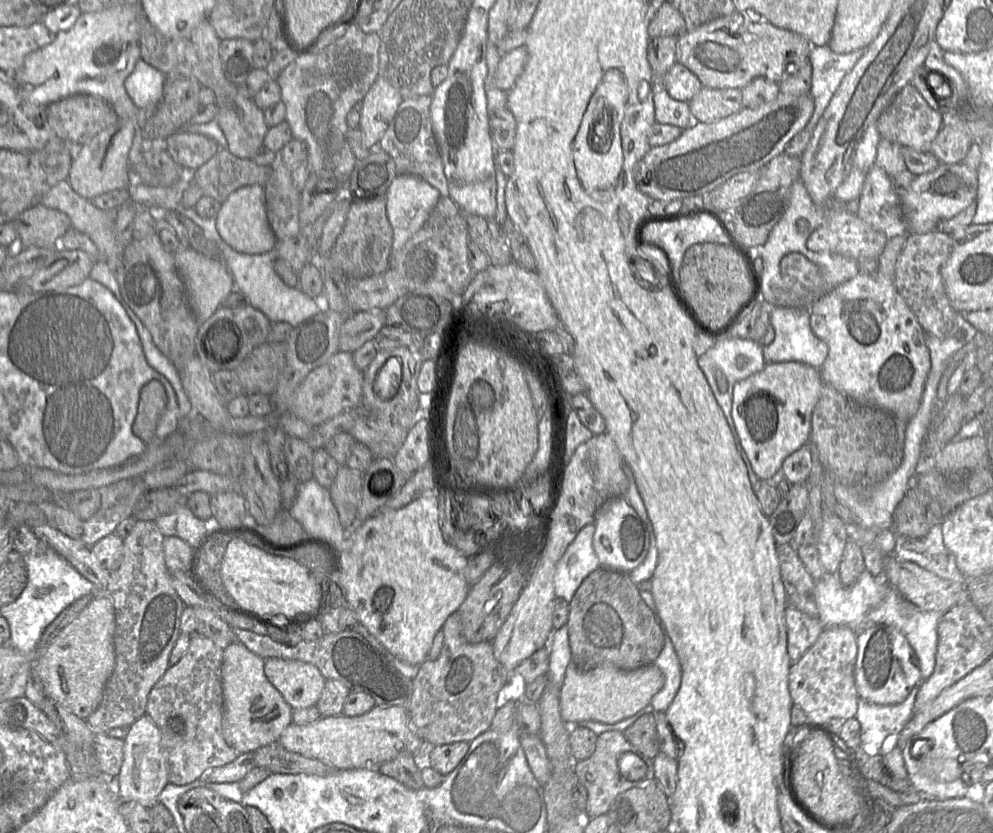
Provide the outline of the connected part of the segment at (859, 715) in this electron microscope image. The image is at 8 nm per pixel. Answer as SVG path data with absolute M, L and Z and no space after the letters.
M915 686L903 702L895 705L879 705L860 698L855 716L861 725L860 745L874 745L880 749L888 736L898 735L914 714L914 704L919 686Z

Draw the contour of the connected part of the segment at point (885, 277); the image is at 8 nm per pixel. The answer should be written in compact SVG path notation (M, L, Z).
M905 237L888 239L875 273L859 274L817 300L809 309L809 320L814 335L828 346L827 358L820 369L823 381L859 404L878 407L909 421L920 407L931 362L925 331L894 284L895 268Z

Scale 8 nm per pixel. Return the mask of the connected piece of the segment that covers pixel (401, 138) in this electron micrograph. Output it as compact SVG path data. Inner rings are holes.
M431 95L403 100L381 138L378 147L392 157L398 175L418 176L438 189L442 197L448 197L450 196L448 181L430 116L431 101Z

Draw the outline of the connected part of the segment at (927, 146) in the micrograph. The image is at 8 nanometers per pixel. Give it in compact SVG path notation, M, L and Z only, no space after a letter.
M912 83L904 86L877 120L881 138L910 147L919 152L930 152L932 141L943 126L942 113L932 109Z

